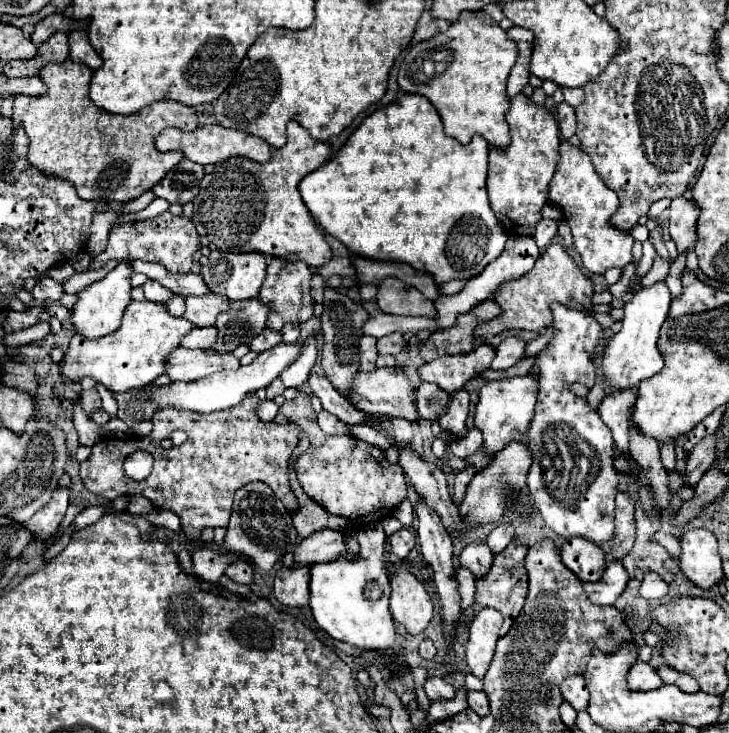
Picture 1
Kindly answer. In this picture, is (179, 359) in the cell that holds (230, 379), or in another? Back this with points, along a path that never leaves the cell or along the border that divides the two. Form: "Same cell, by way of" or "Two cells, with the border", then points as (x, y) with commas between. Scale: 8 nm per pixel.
Two cells, with the border (172, 383), (179, 381), (193, 382), (196, 380), (201, 380), (202, 378), (210, 377), (212, 374), (215, 374), (220, 370), (237, 370), (241, 365)

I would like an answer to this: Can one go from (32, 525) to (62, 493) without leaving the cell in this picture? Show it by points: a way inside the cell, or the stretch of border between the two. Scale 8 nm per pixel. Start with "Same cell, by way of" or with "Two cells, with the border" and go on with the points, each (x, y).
Same cell, by way of (51, 511)

